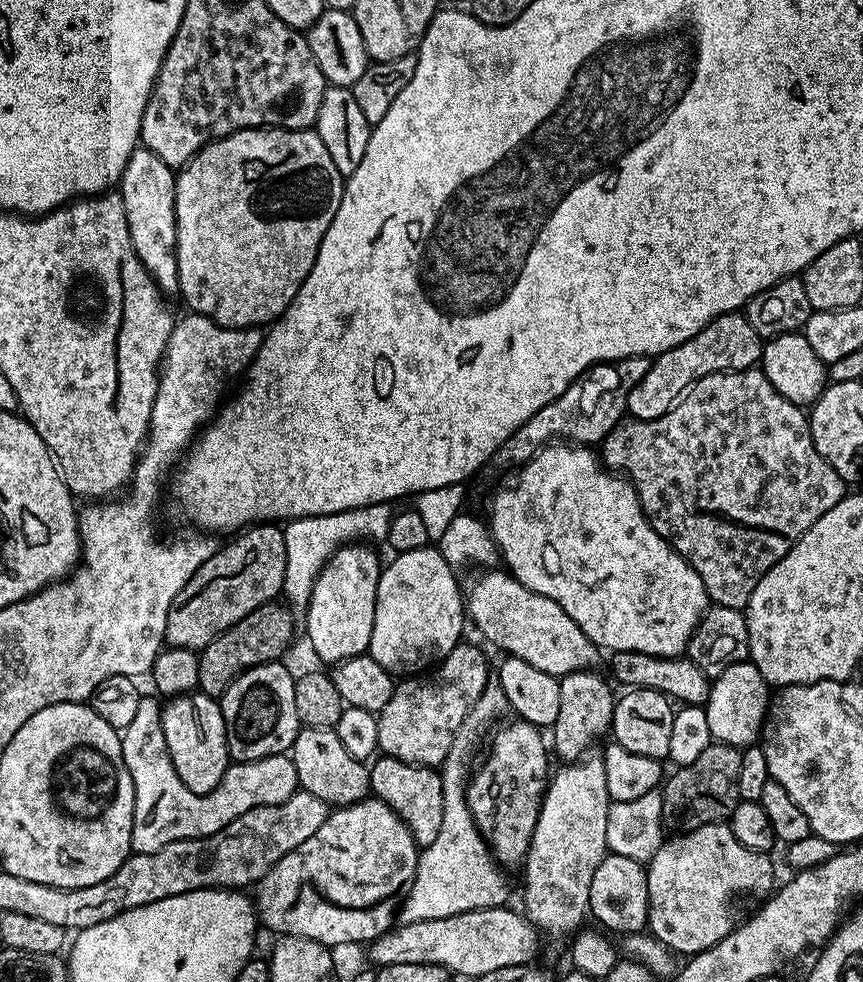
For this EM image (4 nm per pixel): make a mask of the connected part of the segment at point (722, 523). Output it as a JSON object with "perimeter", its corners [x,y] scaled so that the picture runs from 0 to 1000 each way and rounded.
{"perimeter":[[[879,374],[862,375],[859,379],[829,379],[808,387],[780,411],[778,418],[767,422],[767,426],[720,428],[711,439],[698,449],[698,471],[701,477],[714,483],[722,483],[731,491],[742,508],[746,526],[759,542],[805,580],[809,589],[813,589],[822,612],[826,616],[835,615],[842,619],[862,621],[869,613],[869,605],[874,605],[874,597],[878,597],[883,588],[921,556],[929,544],[939,540],[939,536],[943,536],[943,532],[948,532],[948,527],[952,527],[952,523],[957,523],[957,519],[971,515],[973,508],[980,504],[980,491],[971,483],[971,479],[966,479],[966,475],[962,475],[962,470],[957,470],[957,466],[948,462],[936,429],[933,416],[906,405],[906,401],[902,401],[902,397],[892,393],[888,381]]]}

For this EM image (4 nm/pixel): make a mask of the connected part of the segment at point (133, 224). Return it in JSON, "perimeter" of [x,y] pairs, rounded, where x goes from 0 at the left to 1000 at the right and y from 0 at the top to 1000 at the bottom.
{"perimeter":[[[160,149],[146,165],[137,195],[146,210],[146,222],[151,226],[151,238],[162,260],[162,266],[176,278],[191,298],[207,298],[209,288],[204,278],[204,181],[205,176],[183,157]]]}

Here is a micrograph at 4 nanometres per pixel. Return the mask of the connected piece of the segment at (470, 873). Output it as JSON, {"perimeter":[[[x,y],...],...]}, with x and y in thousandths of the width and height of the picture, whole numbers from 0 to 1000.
{"perimeter":[[[567,691],[554,715],[542,724],[542,730],[530,743],[524,763],[519,765],[519,770],[509,783],[514,818],[512,841],[508,845],[508,853],[503,853],[503,857],[498,857],[498,862],[487,869],[480,902],[461,929],[463,941],[521,935],[526,931],[535,931],[550,925],[578,925],[590,920],[585,885],[571,872],[570,865],[561,856],[560,849],[552,844],[552,838],[542,824],[540,810],[545,783],[549,778],[547,769],[550,768],[561,744],[563,749],[567,742],[576,736],[574,733],[583,725],[589,724],[586,707],[582,707],[582,699],[575,691]]]}

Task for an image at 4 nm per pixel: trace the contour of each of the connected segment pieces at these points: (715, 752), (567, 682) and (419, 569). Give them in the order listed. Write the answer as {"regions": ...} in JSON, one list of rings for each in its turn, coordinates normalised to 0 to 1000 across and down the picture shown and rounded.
{"regions":[[[[826,756],[809,768],[809,773],[789,778],[767,798],[767,829],[784,839],[784,844],[808,843],[815,839],[842,836],[857,815],[855,787],[860,785],[860,765],[851,759]]],[[[683,682],[648,689],[647,731],[637,742],[637,762],[643,769],[645,766],[650,770],[650,775],[671,774],[689,759],[686,757],[709,740],[709,724],[714,721],[715,710],[709,709],[708,699],[693,685]]],[[[503,556],[465,562],[441,579],[435,605],[433,641],[426,655],[426,666],[455,688],[490,683],[514,671],[521,662],[534,655],[540,636],[540,613],[528,589],[530,584]]]]}

